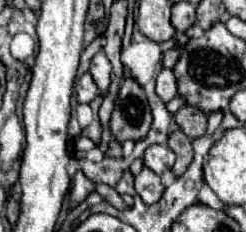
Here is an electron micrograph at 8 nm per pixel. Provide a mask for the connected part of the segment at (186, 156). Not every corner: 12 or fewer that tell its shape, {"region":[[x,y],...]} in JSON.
{"region":[[182,130],[170,132],[168,146],[176,154],[176,178],[188,170],[192,140]]}

